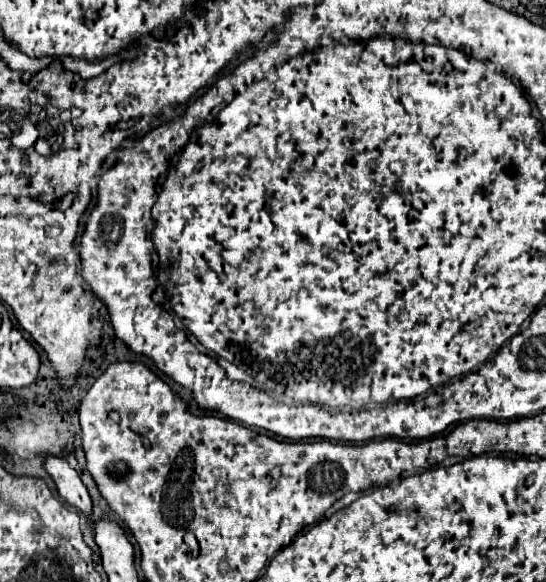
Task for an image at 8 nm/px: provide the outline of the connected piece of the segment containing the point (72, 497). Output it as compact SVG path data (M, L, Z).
M48 456L44 460L44 470L52 476L52 480L54 480L56 488L58 488L58 494L66 502L70 502L72 506L80 508L86 514L92 512L92 502L90 502L86 486L82 484L78 472L74 468L70 468L70 464L64 458Z

